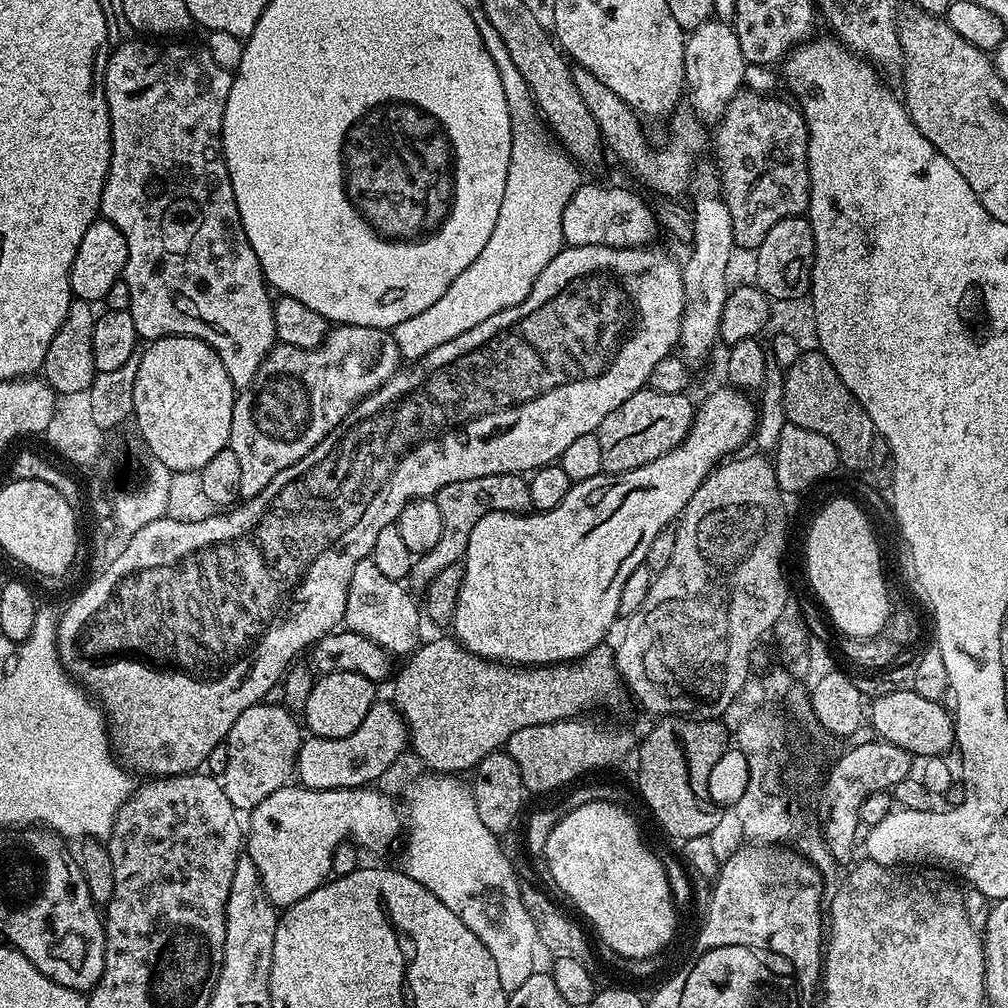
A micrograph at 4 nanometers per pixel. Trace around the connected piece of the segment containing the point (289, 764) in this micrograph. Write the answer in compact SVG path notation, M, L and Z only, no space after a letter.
M261 702L242 710L228 731L228 761L222 777L226 798L238 810L251 810L274 790L285 787L296 771L296 755L302 743L297 717L279 703Z

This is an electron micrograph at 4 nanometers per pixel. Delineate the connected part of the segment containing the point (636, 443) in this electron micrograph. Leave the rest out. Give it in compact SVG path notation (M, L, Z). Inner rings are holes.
M647 386L635 392L618 410L606 414L595 434L602 445L602 466L608 474L629 472L638 466L646 466L654 462L654 458L662 458L670 450L674 450L684 439L692 425L694 400L688 394L662 394Z

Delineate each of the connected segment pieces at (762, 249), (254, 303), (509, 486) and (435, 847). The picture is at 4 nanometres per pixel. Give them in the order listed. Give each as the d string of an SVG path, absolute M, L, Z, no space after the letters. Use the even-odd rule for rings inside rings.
M804 216L782 218L782 222L778 222L778 226L773 226L770 234L766 234L766 238L762 238L754 256L756 256L754 283L773 301L809 295L816 247L812 227Z
M125 39L117 43L109 51L108 65L104 71L104 93L112 127L112 153L100 199L100 211L103 219L118 226L118 230L122 230L122 234L128 239L128 257L122 277L126 286L130 286L130 306L127 312L134 318L136 334L141 341L161 340L164 336L189 336L206 342L216 351L218 358L222 358L222 366L226 366L226 374L230 374L232 385L238 390L247 390L255 382L262 362L272 351L277 339L272 313L274 300L273 297L268 297L270 288L264 279L264 271L260 269L258 258L246 238L246 230L234 202L234 190L224 161L224 111L226 98L230 98L233 73L229 69L227 72L206 49L199 48L196 44L151 44L151 39L136 39L140 40Z
M511 472L501 476L487 476L486 478L466 478L466 482L450 482L442 486L434 497L438 511L442 513L442 535L434 545L434 550L419 553L412 566L410 584L413 589L423 590L428 583L446 566L459 564L463 561L464 551L470 542L470 533L487 512L519 512L527 513L532 508L528 481L523 475Z
M424 774L420 776L408 789L404 796L408 799L408 812L406 808L406 836L408 841L404 844L404 864L402 871L414 878L430 894L438 898L438 902L443 902L445 906L450 906L474 934L490 950L490 955L494 957L494 962L498 966L500 981L504 991L511 993L530 978L532 972L537 971L536 948L538 941L534 922L530 918L530 913L526 910L526 902L522 902L520 889L522 881L516 877L516 868L508 861L508 856L504 853L504 848L499 844L497 833L486 830L486 825L482 823L482 818L478 818L478 810L474 806L474 798L471 791L463 784L463 779L452 774Z

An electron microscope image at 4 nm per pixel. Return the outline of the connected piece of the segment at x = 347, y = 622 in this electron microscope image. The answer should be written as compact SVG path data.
M371 558L358 562L358 566L354 566L354 578L350 578L343 627L349 632L365 636L393 657L404 658L415 652L422 640L422 612L418 607L417 597L415 600L411 596L413 593L404 587L401 581L386 578L386 574L382 574L382 570L374 566Z

